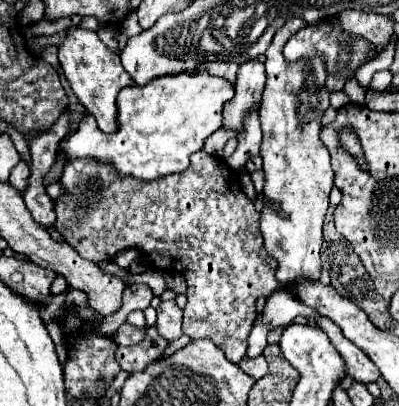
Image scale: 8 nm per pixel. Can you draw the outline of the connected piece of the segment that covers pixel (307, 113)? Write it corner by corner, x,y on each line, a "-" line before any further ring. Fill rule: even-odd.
294,19
294,23
284,23
284,27
276,31
270,47
266,49
266,89
264,89
258,115
264,133
260,155
264,159
264,173
266,173
264,199
268,201
268,205
264,205
262,209
260,231
264,237
266,253
278,261
276,279
282,283
282,287
278,287
266,299
264,311
254,321
252,333
248,337
248,357
262,355
264,347
268,345
268,335
274,329
290,325
296,317
312,317
316,325
334,343
336,351
342,355
346,363
346,373
360,383
370,383
380,377
376,365
352,341
348,341
344,333
340,333
340,327
336,327
336,323
324,319
322,315
318,315
318,311
304,305
296,297
294,289
290,287
300,279
316,281
322,273
322,263
320,263
322,225
330,205
330,189
334,185
330,153
320,141
322,117
330,107
328,91
324,87
324,81
328,77
324,69
324,61
312,57
308,61
288,65
282,55
282,49
290,39
290,35
294,35
304,25
306,23
302,19

